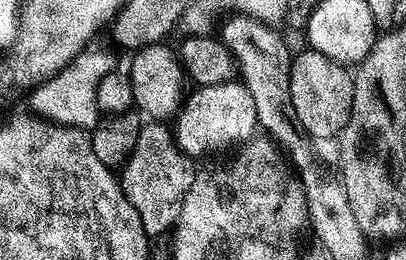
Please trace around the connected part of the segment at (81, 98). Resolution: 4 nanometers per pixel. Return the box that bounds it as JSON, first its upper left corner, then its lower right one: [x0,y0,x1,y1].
[30,48,117,131]

